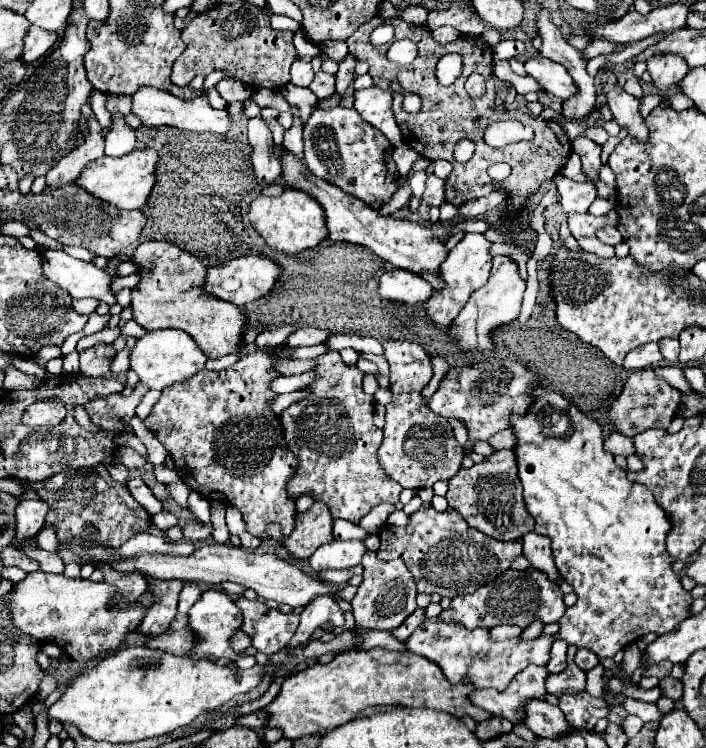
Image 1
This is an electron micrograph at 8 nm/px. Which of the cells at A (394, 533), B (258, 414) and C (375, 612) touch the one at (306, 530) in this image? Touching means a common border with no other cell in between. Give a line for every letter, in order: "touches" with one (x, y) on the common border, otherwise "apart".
A: apart
B: touches (280, 527)
C: apart

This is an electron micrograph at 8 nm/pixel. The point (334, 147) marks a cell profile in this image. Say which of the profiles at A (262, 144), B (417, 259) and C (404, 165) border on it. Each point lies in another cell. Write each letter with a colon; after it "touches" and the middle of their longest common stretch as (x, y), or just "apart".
A: apart
B: touches (335, 185)
C: touches (395, 163)

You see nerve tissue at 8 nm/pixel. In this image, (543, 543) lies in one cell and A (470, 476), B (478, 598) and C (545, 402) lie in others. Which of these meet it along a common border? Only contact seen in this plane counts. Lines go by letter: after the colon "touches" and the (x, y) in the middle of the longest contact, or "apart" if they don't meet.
A: touches (526, 533)
B: touches (543, 573)
C: touches (550, 549)

